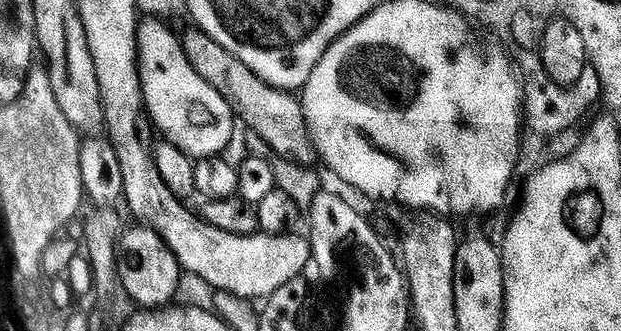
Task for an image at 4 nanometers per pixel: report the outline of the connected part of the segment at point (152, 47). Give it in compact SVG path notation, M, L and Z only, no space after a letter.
M150 17L138 24L136 49L146 114L215 111L215 103L225 101L225 97L221 97L221 93L217 93L217 89L213 89L197 69L193 69L182 38L171 27L174 26L170 22Z

